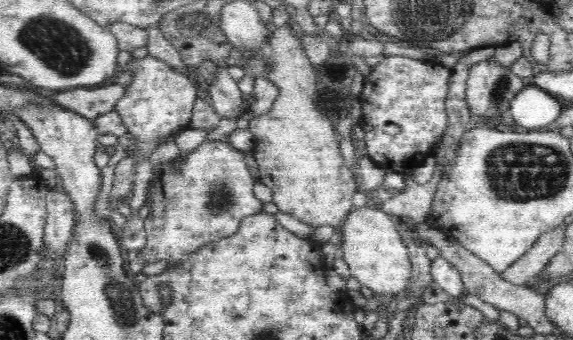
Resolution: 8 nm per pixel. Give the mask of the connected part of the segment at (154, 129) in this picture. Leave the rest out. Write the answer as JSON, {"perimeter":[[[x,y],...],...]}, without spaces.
{"perimeter":[[[149,54],[143,58],[133,58],[123,68],[131,71],[133,78],[124,87],[125,95],[117,101],[115,110],[121,115],[128,133],[137,137],[137,149],[141,153],[151,153],[155,141],[163,141],[163,137],[169,137],[169,133],[175,133],[190,123],[191,109],[200,95],[200,86],[194,78]]]}

